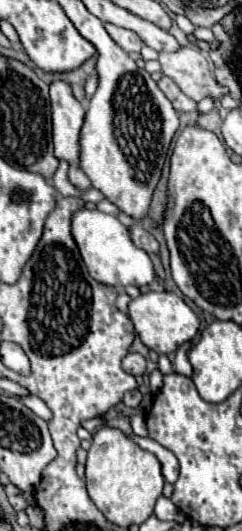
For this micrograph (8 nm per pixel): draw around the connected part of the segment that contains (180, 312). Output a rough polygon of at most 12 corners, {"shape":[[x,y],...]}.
{"shape":[[147,291],[131,299],[141,341],[175,353],[199,331],[179,295]]}

